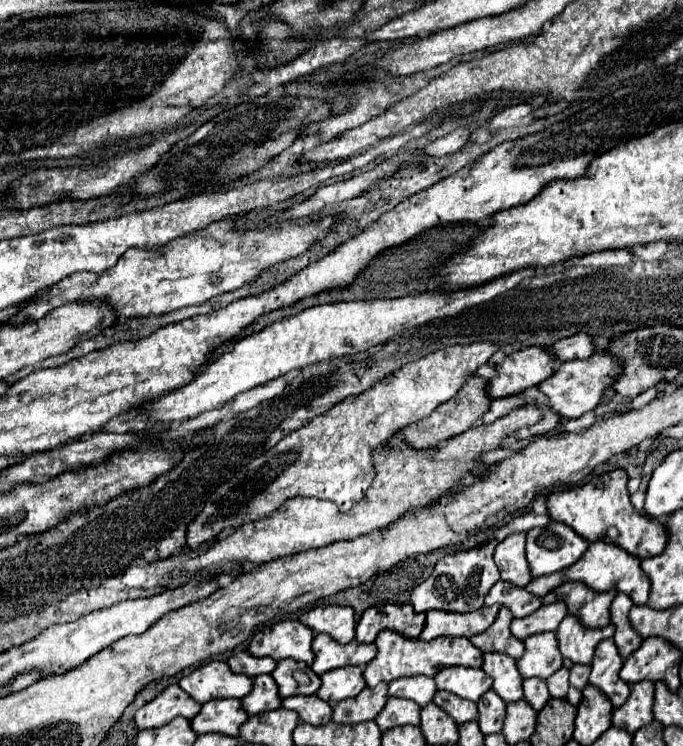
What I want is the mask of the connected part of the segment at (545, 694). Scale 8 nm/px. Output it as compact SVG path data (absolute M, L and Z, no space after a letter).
M527 678L527 680L523 680L523 692L525 692L525 702L535 712L539 712L545 706L545 702L551 698L549 690L547 690L547 684L541 678Z

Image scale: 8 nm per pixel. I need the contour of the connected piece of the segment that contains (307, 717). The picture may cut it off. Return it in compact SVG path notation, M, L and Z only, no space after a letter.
M289 696L283 698L283 708L287 710L295 710L299 714L299 718L307 724L313 726L321 726L327 724L331 720L331 706L327 702L323 702L321 698L313 696Z

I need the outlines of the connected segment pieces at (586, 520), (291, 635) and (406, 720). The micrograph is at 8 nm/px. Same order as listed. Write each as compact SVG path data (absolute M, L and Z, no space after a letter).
M613 470L603 476L591 478L583 486L575 486L569 490L559 490L549 494L547 498L547 510L551 520L571 526L581 538L587 542L597 542L605 538L607 528L615 526L619 530L619 548L629 552L631 556L645 560L659 556L667 542L667 532L661 524L649 520L645 514L639 514L631 502L627 492L627 474L625 470Z
M283 620L259 630L249 642L249 652L253 656L269 656L277 662L293 658L311 666L315 658L311 640L313 632L305 624L299 620Z
M389 696L385 710L377 714L375 722L381 730L389 730L395 726L405 726L405 724L413 724L419 726L421 718L419 718L419 706L407 698L393 698Z

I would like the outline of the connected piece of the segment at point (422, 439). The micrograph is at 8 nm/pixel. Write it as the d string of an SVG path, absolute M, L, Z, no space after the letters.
M471 376L467 378L465 386L459 390L459 394L455 398L451 398L449 402L441 404L431 416L427 416L425 420L419 420L407 428L403 428L403 436L407 440L407 444L411 444L413 448L435 448L439 442L449 440L457 434L463 434L465 430L469 430L485 412L489 412L489 394L487 394L487 386L489 380L479 378L479 376Z

